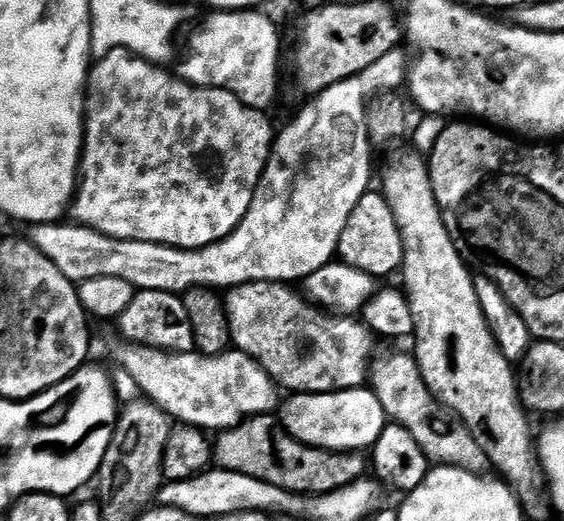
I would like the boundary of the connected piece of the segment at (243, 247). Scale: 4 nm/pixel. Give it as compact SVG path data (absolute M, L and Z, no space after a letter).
M399 47L388 51L388 55L376 59L372 67L307 100L310 102L295 115L294 122L283 133L281 130L275 136L262 178L258 180L258 185L241 214L242 222L227 237L219 236L211 245L199 249L177 249L151 241L116 239L77 223L55 223L30 225L27 233L24 233L25 240L31 241L45 257L52 259L52 263L56 263L56 267L64 271L66 278L75 283L112 275L112 279L125 279L132 283L138 291L147 289L181 295L194 288L229 291L235 285L253 281L305 282L306 277L312 275L312 271L320 271L320 267L335 260L340 235L348 223L348 215L352 215L356 203L360 203L362 196L371 188L372 142L366 131L368 98L383 91L401 90L401 85L403 88L407 84L412 61L411 58L406 58L404 50L405 48Z

